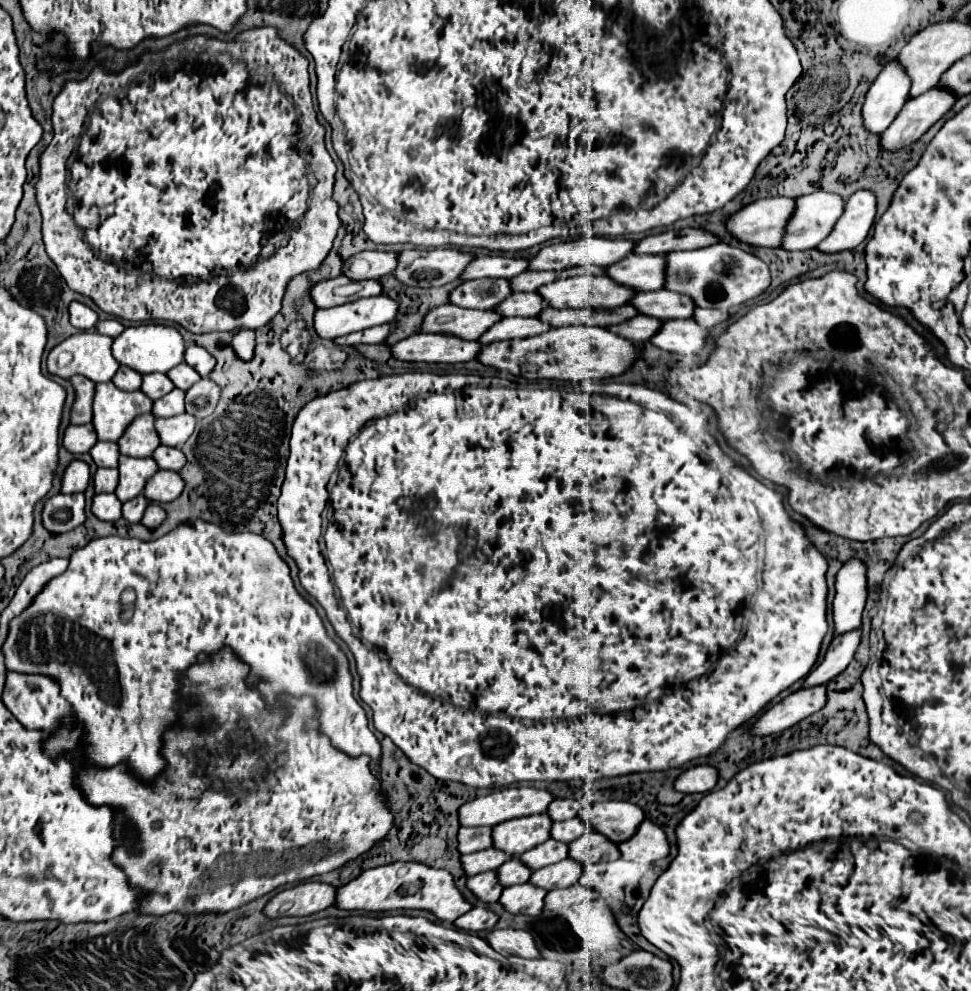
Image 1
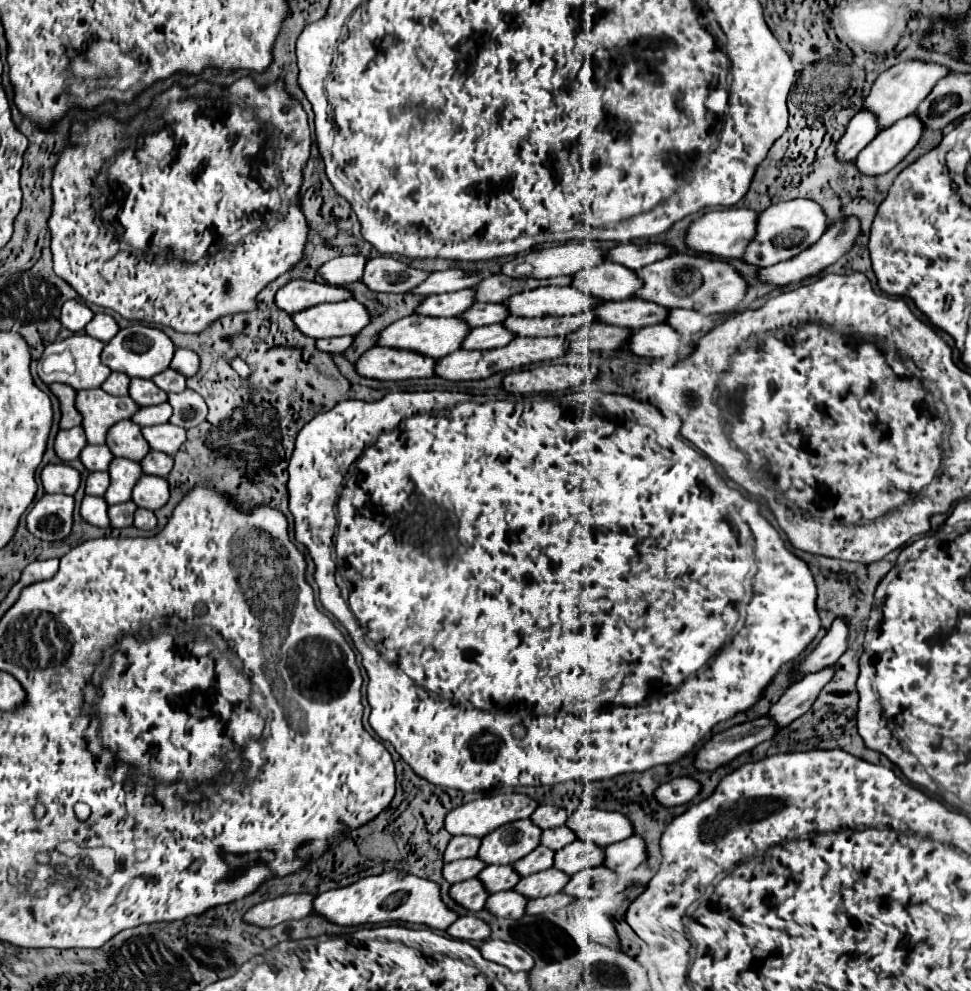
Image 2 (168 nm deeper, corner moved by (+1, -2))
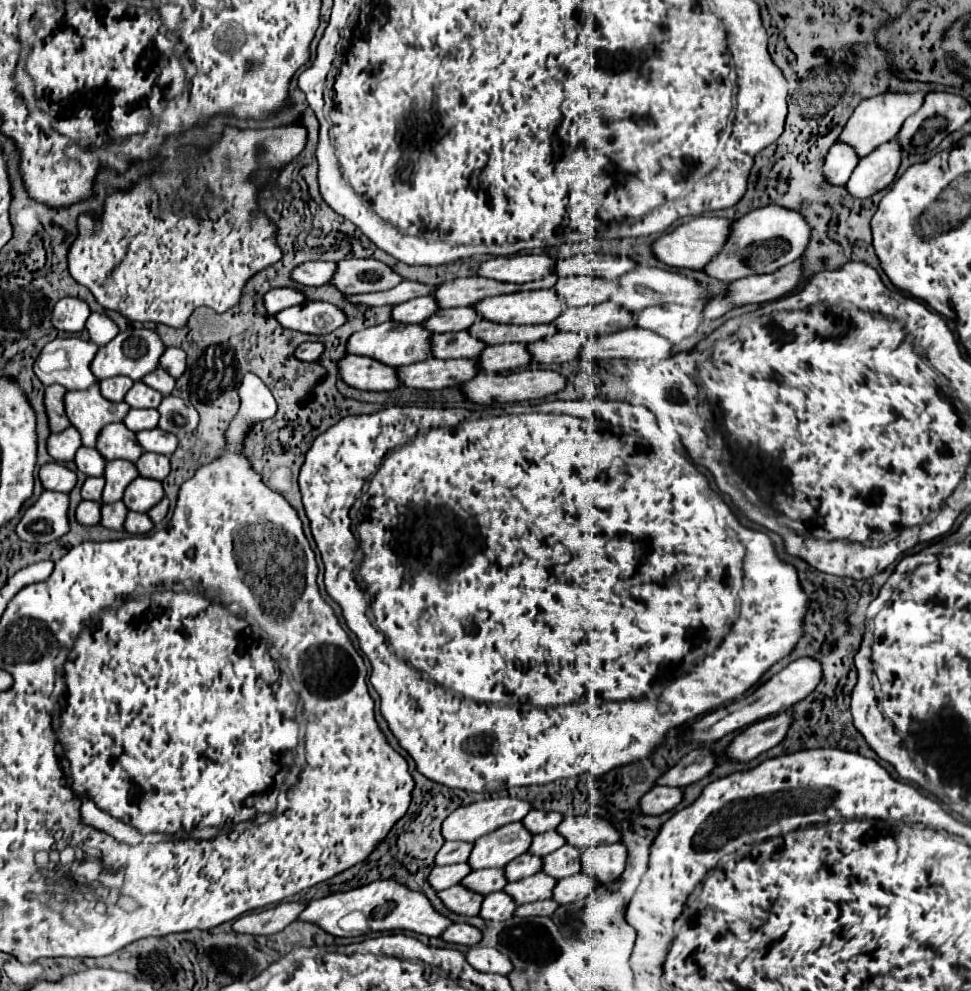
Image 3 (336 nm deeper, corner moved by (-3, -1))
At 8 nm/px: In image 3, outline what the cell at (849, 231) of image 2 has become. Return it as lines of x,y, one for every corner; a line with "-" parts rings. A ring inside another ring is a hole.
796,260
772,274
748,276
748,278
730,282
724,296
712,298
704,306
704,314
708,318
720,318
732,308
776,300
800,284
800,274
802,274
802,262

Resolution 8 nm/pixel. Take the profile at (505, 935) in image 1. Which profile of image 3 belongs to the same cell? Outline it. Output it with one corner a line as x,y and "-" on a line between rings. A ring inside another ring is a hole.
472,946
466,952
466,962
474,966
478,972
490,972
490,974
508,974
512,970
510,960
500,954
494,948
482,948
482,946

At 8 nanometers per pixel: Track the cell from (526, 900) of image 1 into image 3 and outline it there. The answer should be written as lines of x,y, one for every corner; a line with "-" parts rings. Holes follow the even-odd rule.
494,892
494,894
484,896
484,902
480,906
478,916
484,918
484,920
504,922
504,920
514,916
514,910
516,910
516,904
506,892

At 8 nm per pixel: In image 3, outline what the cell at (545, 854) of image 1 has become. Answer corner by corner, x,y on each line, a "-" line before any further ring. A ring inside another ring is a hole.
522,854
522,858
514,858
514,862
510,862
510,866
504,868
504,874
508,882
516,882
540,870
542,870
542,858
532,856
532,854

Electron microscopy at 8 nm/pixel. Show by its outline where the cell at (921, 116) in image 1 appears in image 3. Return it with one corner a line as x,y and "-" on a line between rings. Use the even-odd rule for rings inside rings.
886,142
862,158
846,182
848,194
852,198
870,198
872,194
888,188
894,182
900,166
898,148
900,146
896,142

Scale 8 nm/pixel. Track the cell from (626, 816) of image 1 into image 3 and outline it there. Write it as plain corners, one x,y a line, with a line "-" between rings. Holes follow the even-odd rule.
566,816
558,826
558,834
564,834
566,844
580,850
588,846
616,844
620,840
614,826
592,816

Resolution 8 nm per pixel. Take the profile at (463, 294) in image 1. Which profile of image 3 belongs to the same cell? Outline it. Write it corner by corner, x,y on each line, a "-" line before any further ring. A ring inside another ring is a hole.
422,296
422,298
414,298
410,302
396,304
392,308
390,320
402,322
402,324
420,324
426,318
430,318
436,310
438,310
436,300
432,296

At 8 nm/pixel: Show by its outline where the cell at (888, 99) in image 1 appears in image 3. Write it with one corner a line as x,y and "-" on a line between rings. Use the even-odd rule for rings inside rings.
836,142
830,148
822,166
826,182
830,182
832,186
844,186
856,164
858,164
858,156
854,154
854,150
842,142

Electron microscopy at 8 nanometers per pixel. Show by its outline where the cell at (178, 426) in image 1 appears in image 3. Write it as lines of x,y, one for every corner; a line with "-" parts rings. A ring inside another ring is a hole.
160,428
142,430
136,434
136,438
144,452
156,452
156,454
164,454
164,456
170,456
178,446
178,438

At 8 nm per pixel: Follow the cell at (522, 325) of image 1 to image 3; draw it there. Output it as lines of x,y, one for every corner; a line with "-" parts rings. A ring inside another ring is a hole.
466,330
462,332
446,332
430,338
430,356
448,360
448,358
476,358
486,346
470,336

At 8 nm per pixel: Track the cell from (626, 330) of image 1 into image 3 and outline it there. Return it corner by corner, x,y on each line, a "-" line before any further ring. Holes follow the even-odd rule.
556,332
550,338
542,338
538,342
528,344
528,354
536,364
564,364
572,358
580,356
584,344
584,336

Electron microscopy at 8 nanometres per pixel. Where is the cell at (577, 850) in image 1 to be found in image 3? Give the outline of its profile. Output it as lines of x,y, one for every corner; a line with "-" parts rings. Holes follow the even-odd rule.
566,844
562,848
558,848
554,854
548,854
546,858
542,858
542,872
562,880
566,876
578,874
580,872
580,850

